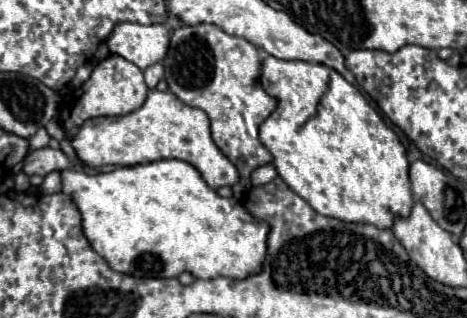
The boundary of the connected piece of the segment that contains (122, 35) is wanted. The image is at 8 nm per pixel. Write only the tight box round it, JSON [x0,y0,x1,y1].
[107,24,169,70]

